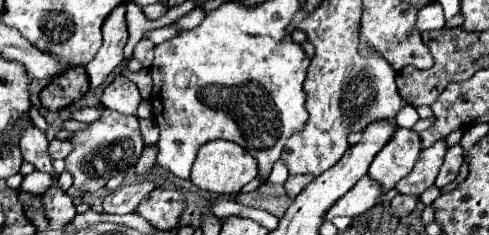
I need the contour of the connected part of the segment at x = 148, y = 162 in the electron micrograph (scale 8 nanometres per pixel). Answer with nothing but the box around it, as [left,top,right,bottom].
[135,145,157,175]

